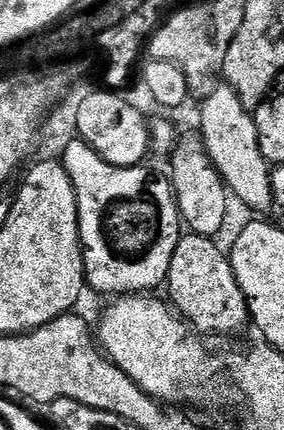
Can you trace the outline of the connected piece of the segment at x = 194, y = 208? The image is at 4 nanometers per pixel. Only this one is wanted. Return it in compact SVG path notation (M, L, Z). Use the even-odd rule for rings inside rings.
M182 135L171 153L172 160L173 193L177 199L177 209L181 212L184 227L195 236L220 237L221 227L225 224L225 215L229 212L231 196L221 180L221 175L217 173L217 168L205 152L200 135Z

